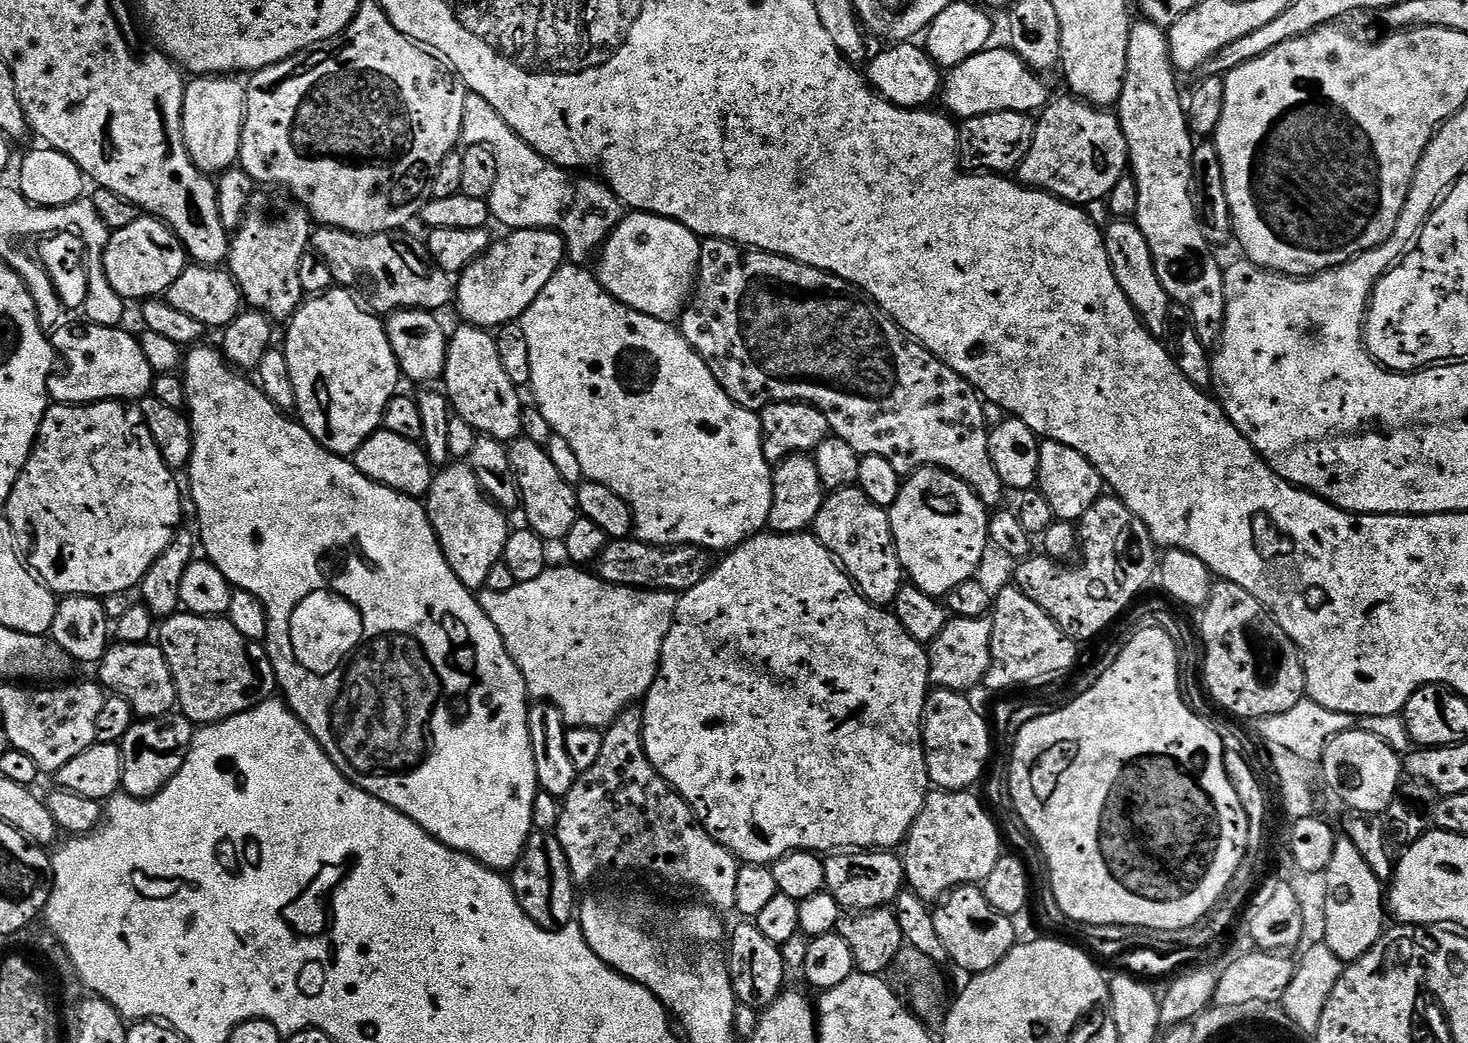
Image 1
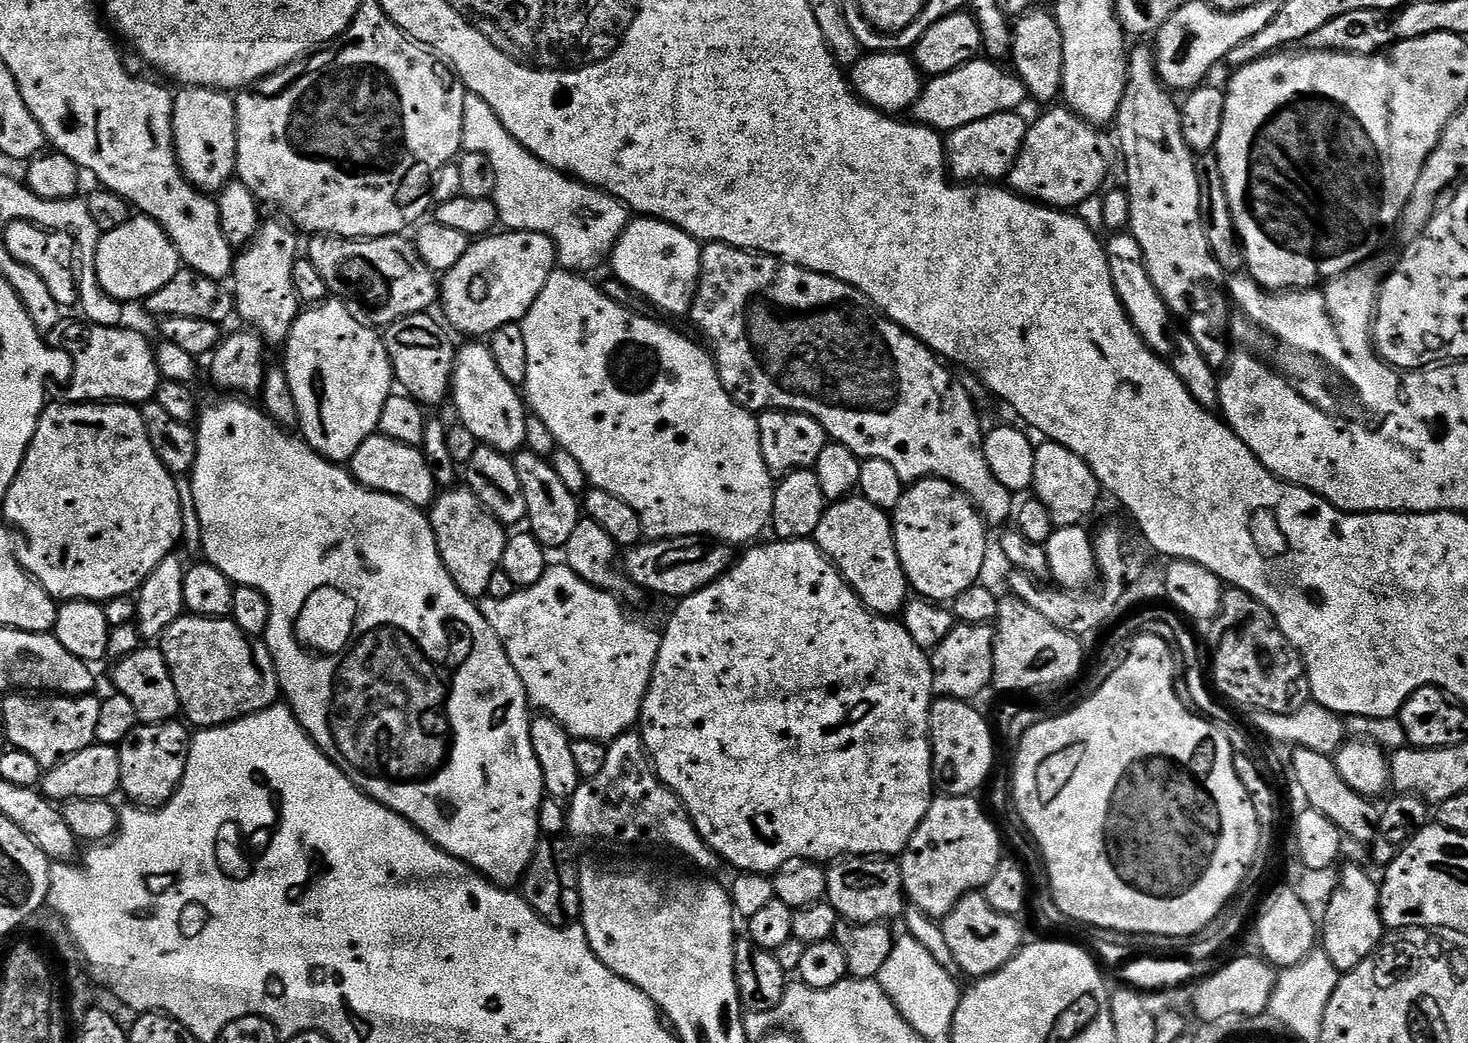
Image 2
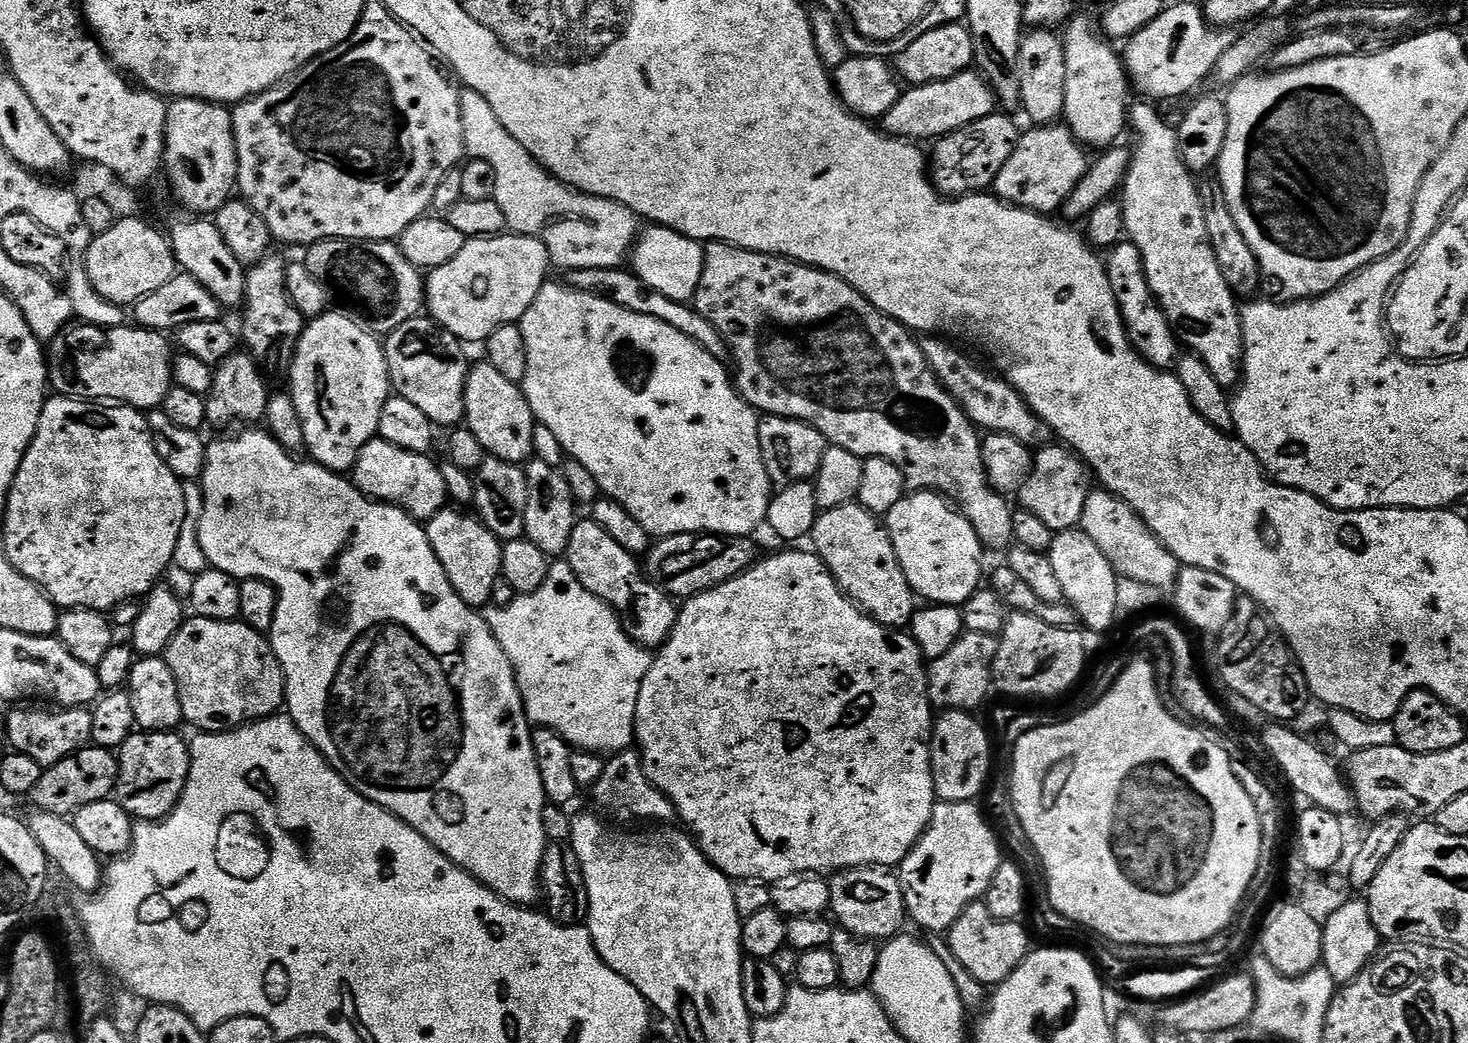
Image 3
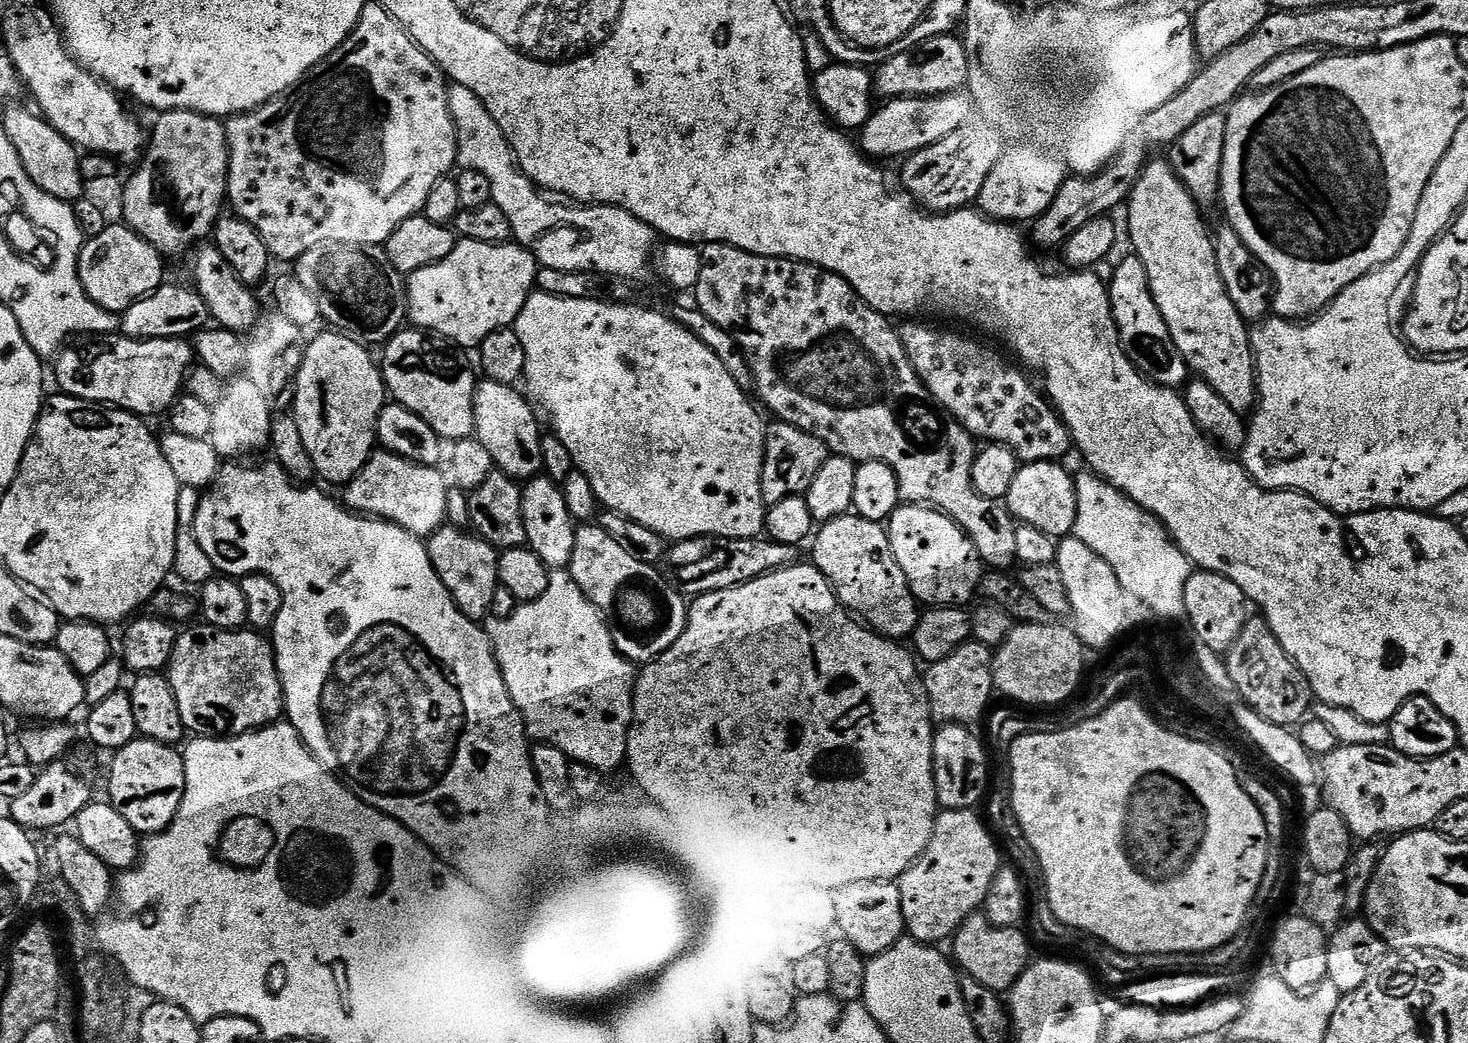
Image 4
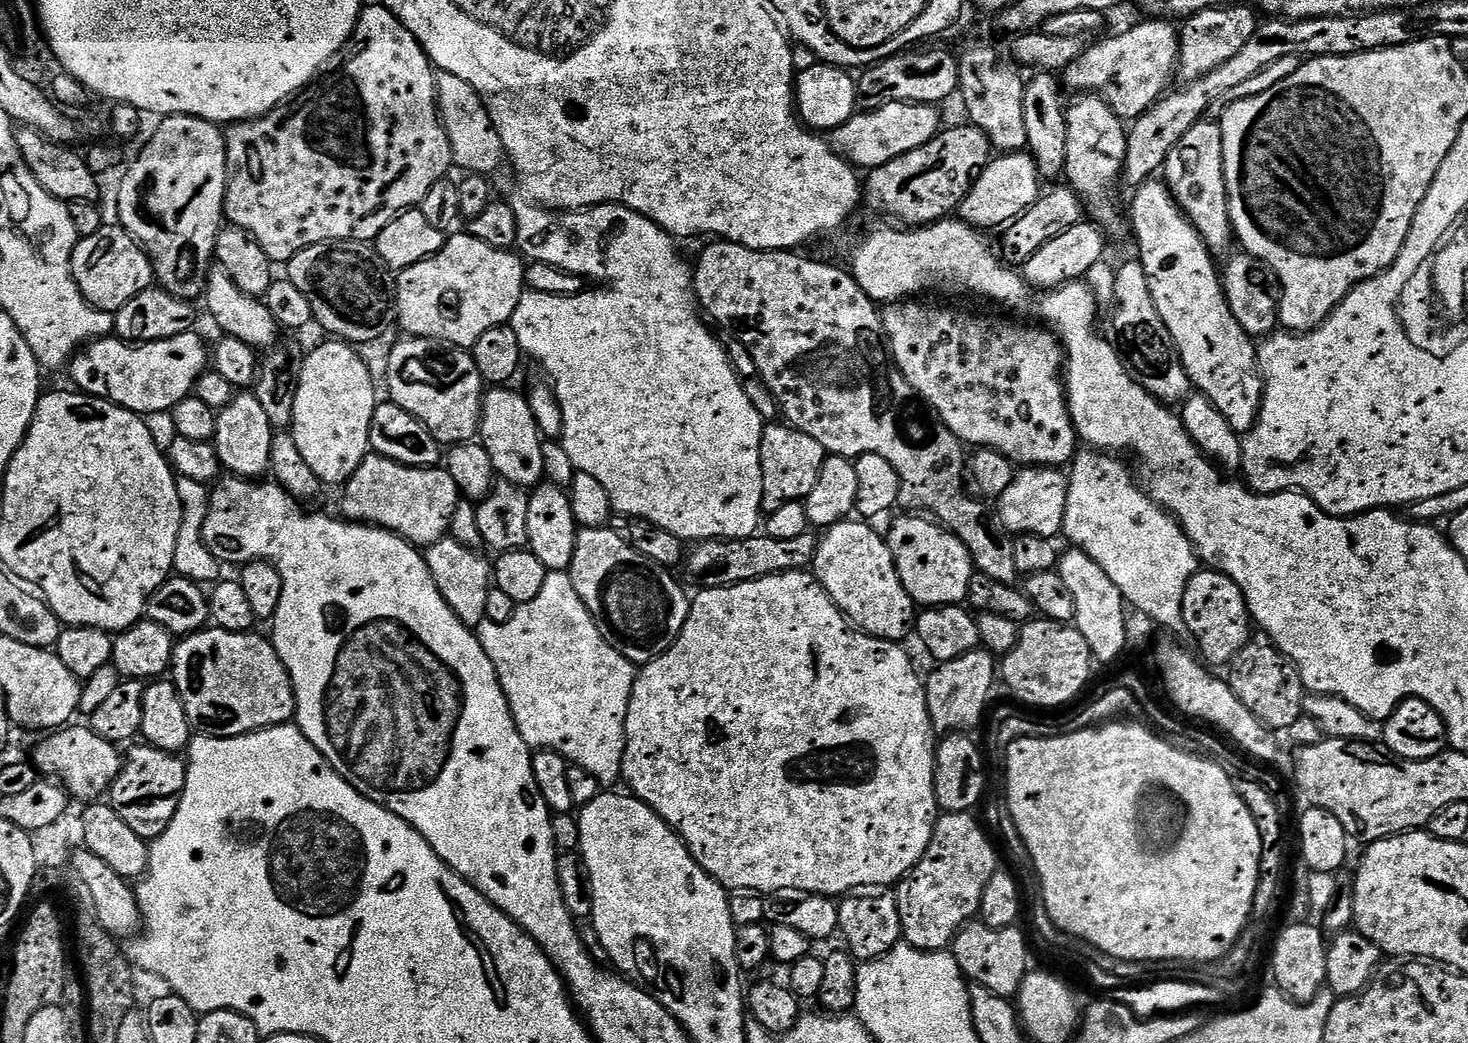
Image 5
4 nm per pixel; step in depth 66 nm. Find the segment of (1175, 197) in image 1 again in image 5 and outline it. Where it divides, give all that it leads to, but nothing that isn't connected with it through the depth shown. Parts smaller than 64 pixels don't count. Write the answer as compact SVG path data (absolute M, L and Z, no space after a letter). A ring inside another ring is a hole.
M1153 178L1135 189L1133 196L1132 228L1140 247L1138 259L1146 270L1154 306L1158 306L1158 314L1166 322L1170 338L1174 338L1188 380L1199 395L1218 406L1236 432L1246 434L1256 425L1264 401L1257 345L1238 326L1224 293L1218 264L1216 268L1212 261L1213 253L1168 191L1167 183Z

